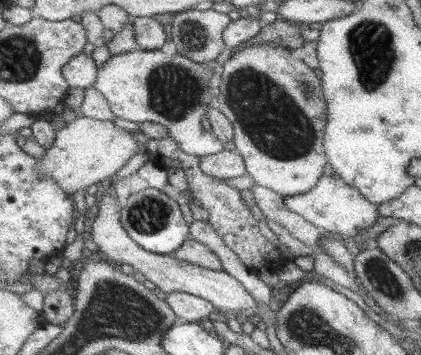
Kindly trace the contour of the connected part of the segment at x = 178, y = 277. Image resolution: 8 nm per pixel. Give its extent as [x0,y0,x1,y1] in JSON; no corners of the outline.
[91,194,258,315]

